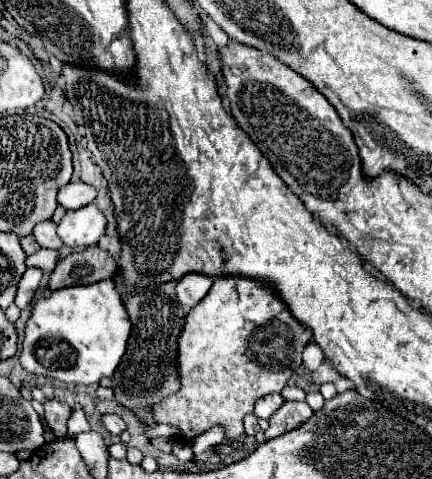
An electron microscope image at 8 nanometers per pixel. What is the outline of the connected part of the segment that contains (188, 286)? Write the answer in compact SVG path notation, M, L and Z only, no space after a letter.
M186 273L176 285L176 297L182 305L194 307L198 305L208 289L212 287L212 277L204 277L204 273Z

